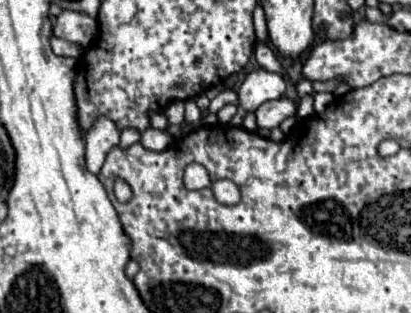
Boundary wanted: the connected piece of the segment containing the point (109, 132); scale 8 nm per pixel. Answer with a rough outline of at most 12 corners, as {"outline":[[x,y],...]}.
{"outline":[[97,116],[89,128],[87,168],[99,174],[107,152],[119,144],[113,120]]}

